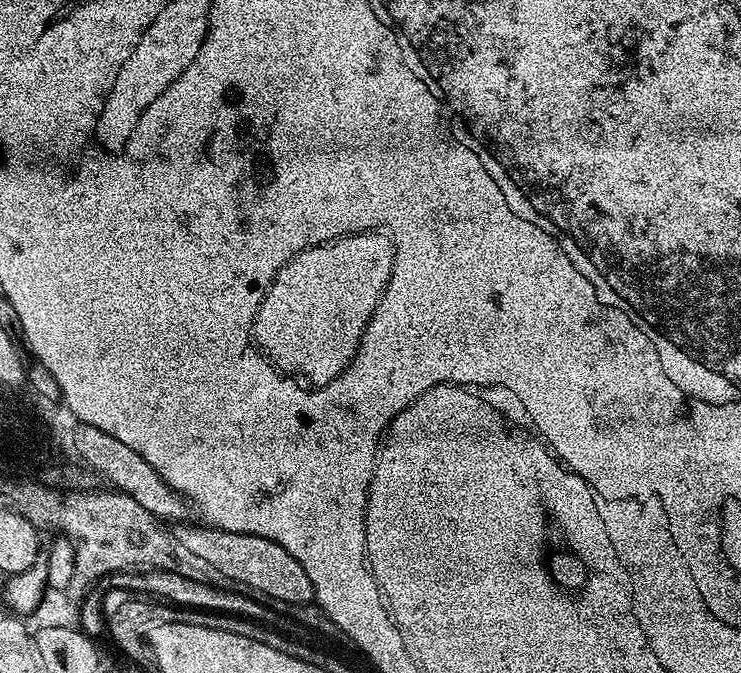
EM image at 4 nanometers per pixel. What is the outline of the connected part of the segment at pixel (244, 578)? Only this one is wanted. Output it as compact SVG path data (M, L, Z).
M184 522L177 527L180 529L174 532L175 543L181 549L184 547L190 555L205 560L216 571L217 577L230 578L241 589L253 588L254 591L261 592L280 604L288 604L287 606L311 605L317 599L306 570L298 566L298 558L282 550L278 542L254 534L227 532L215 526L192 523Z

